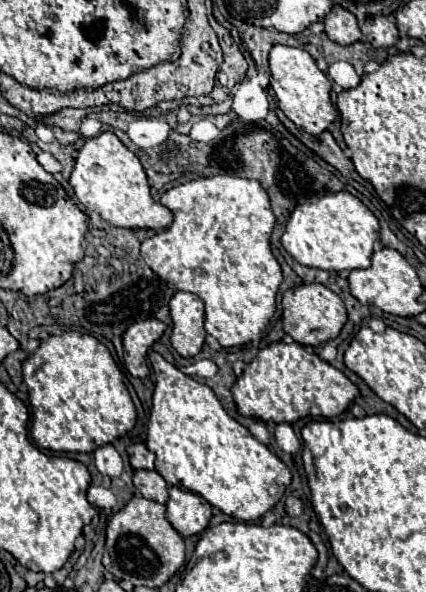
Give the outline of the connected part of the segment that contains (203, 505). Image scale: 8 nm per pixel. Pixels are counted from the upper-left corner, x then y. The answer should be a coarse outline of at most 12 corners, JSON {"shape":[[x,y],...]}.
{"shape":[[170,487],[166,519],[182,535],[202,533],[212,505]]}

